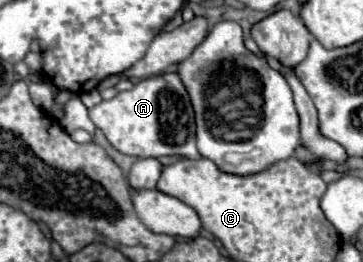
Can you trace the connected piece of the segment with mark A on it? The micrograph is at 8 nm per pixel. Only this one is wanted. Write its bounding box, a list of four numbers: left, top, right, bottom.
[89,73,199,159]

